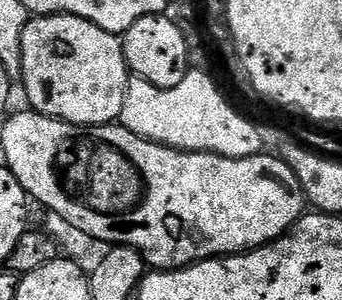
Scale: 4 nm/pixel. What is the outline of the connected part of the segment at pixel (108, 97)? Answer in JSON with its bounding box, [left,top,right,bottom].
[20,16,132,126]

